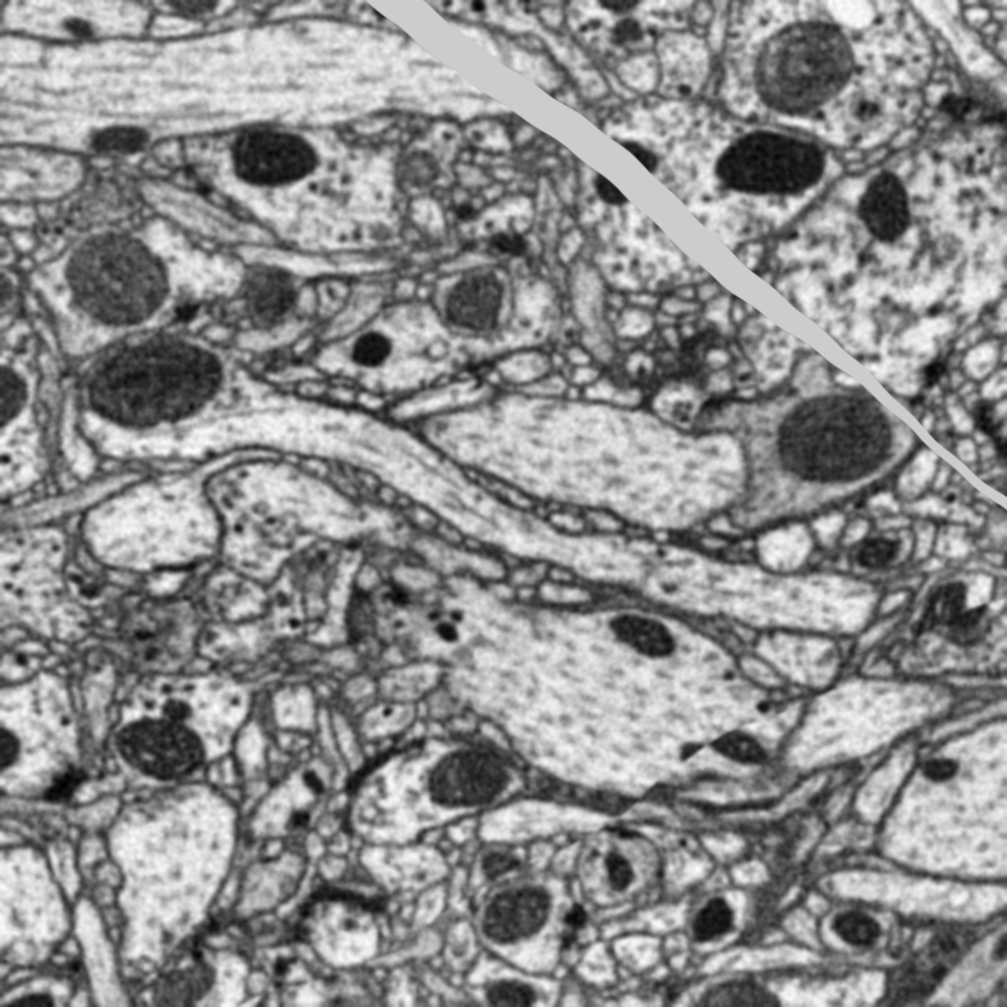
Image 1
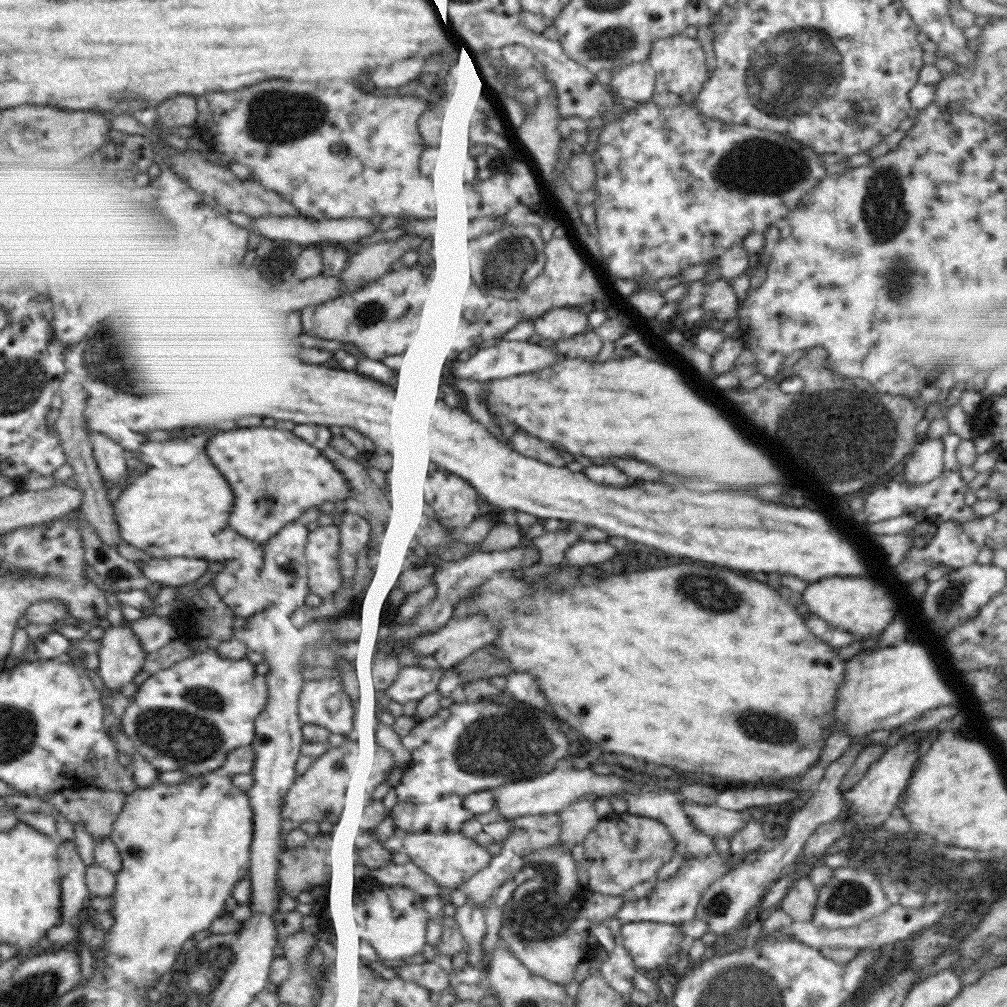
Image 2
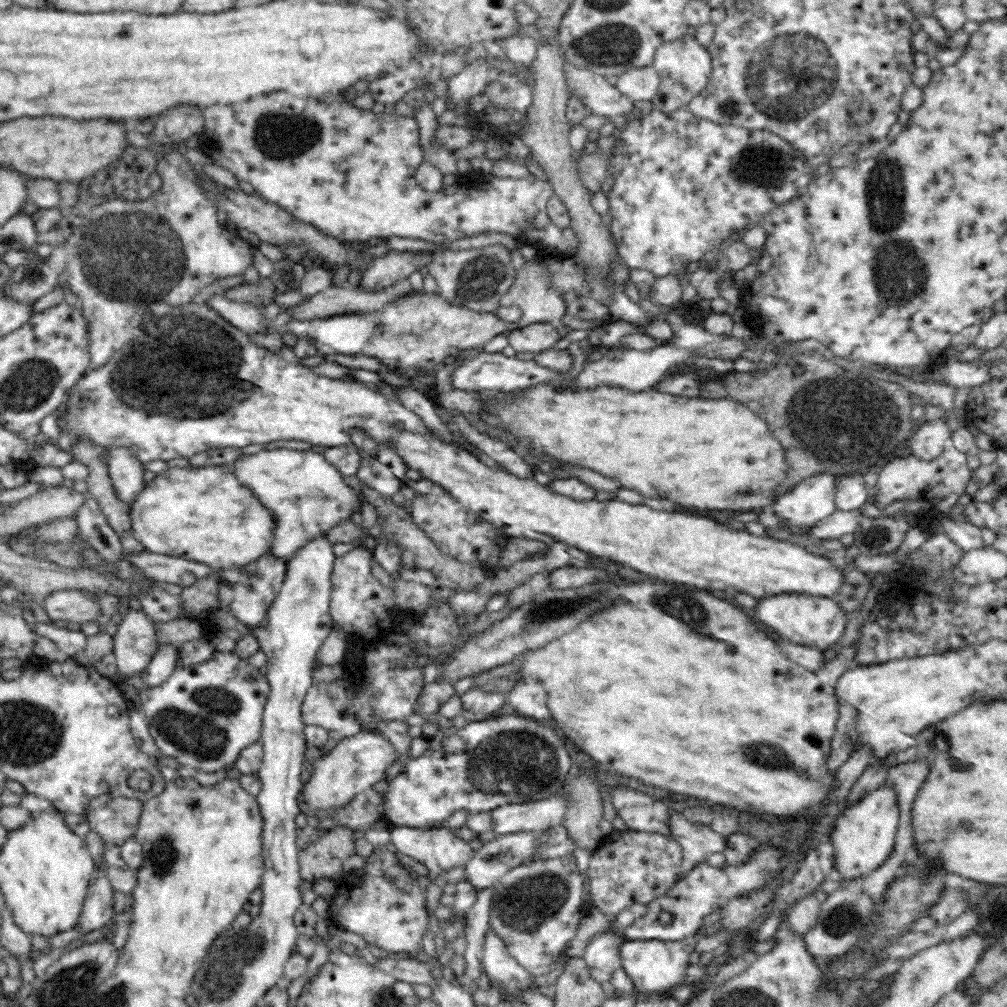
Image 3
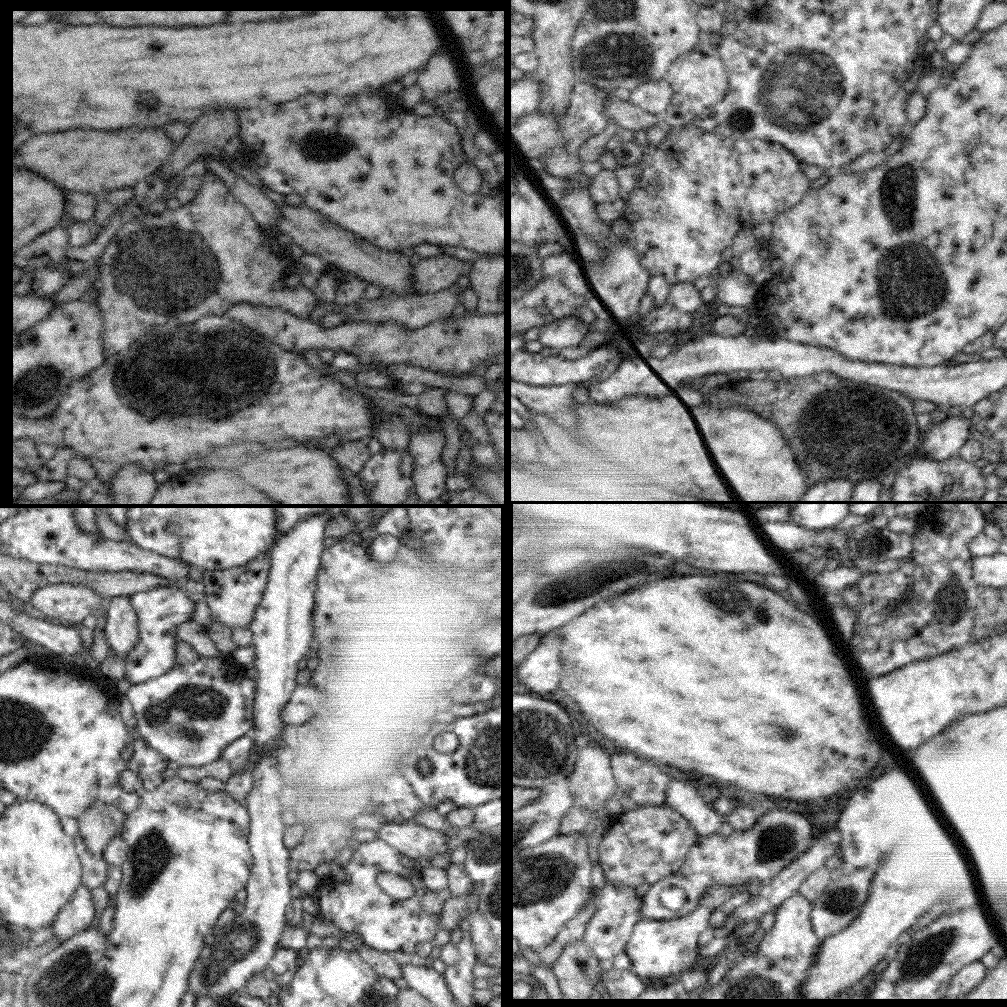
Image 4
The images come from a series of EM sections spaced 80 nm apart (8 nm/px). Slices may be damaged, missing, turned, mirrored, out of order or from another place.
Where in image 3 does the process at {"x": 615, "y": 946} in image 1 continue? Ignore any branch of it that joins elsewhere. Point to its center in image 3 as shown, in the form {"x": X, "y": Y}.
{"x": 656, "y": 966}

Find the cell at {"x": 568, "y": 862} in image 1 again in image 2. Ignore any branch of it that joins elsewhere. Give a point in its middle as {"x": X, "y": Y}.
{"x": 580, "y": 821}

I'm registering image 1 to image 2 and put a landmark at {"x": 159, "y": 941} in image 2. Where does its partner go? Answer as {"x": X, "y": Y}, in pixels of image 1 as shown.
{"x": 152, "y": 952}

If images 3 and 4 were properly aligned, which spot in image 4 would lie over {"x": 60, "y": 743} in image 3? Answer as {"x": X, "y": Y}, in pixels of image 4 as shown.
{"x": 47, "y": 740}

